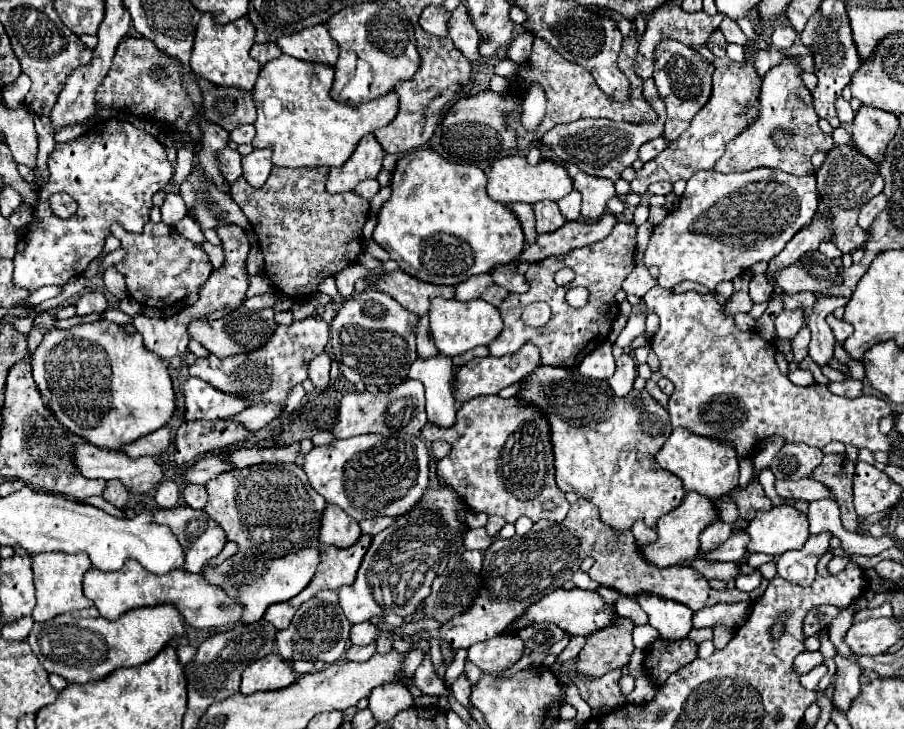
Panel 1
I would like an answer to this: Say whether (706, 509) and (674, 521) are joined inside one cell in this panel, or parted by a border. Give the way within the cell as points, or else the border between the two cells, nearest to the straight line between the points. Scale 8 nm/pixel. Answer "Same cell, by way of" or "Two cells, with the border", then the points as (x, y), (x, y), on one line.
Same cell, by way of (690, 519)

